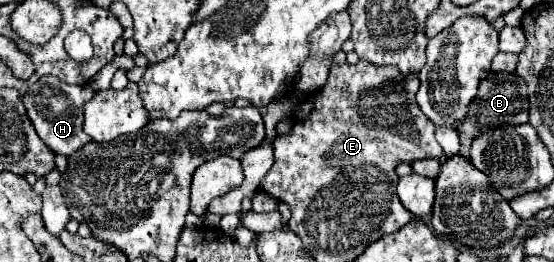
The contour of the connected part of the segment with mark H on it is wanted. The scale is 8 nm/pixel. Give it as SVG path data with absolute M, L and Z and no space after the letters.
M43 76L35 84L29 86L23 104L27 108L27 114L41 136L41 140L57 154L71 156L73 152L81 150L81 146L89 144L91 138L83 132L83 106L93 98L95 90L91 86L71 86L61 82L55 76Z

